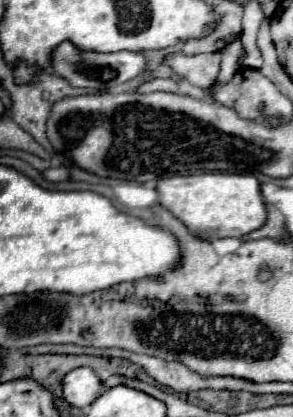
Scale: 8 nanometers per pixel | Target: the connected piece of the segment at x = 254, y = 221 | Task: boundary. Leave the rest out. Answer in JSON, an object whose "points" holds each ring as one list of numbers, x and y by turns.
{"points":[[200,171,189,175,166,175,160,177,156,185,160,205,168,209,174,217,178,217,190,233,198,233,198,237,206,237,208,241,214,241,216,237,244,237,252,233,254,229,262,227,266,221,266,205,260,195,260,183,252,173,228,173,220,171]]}

